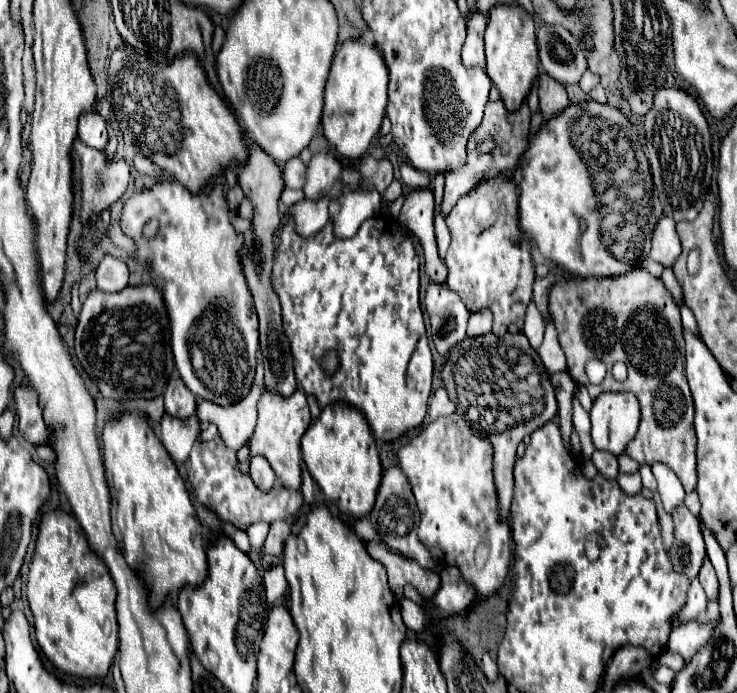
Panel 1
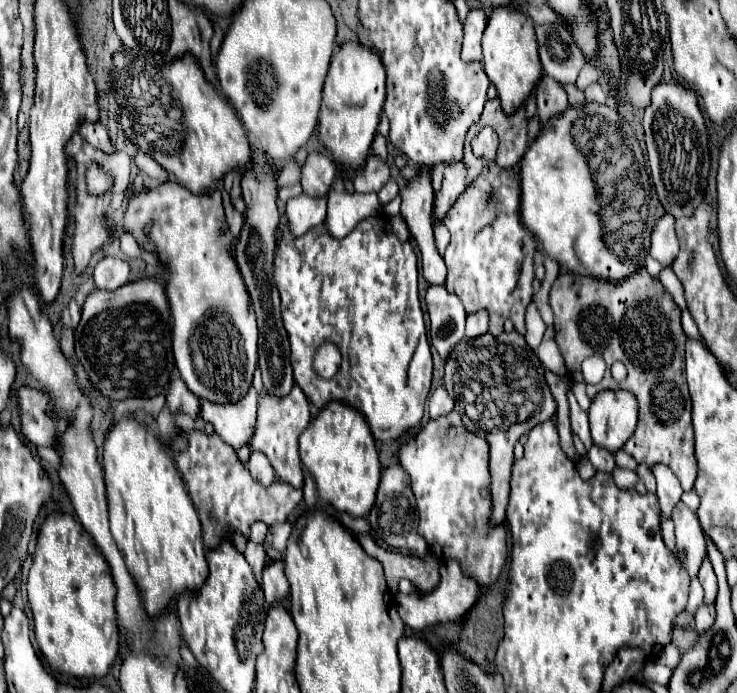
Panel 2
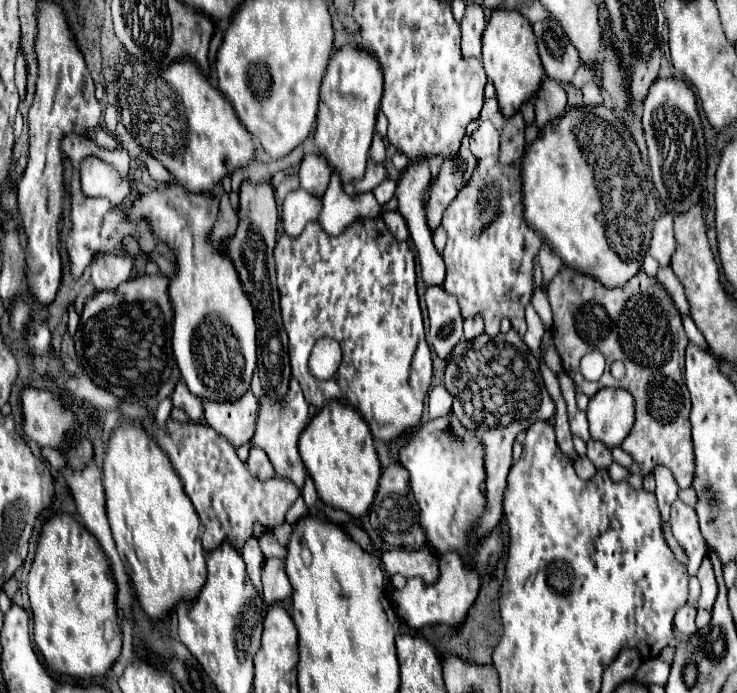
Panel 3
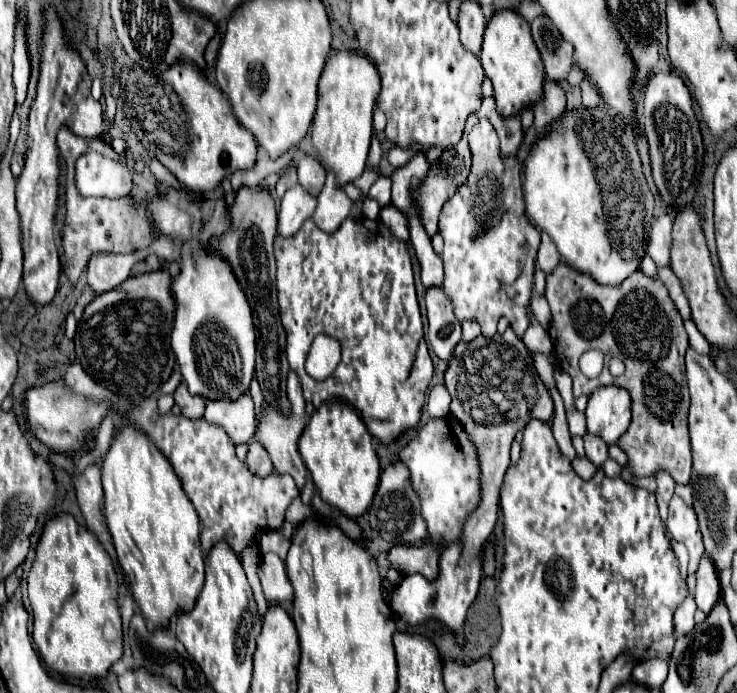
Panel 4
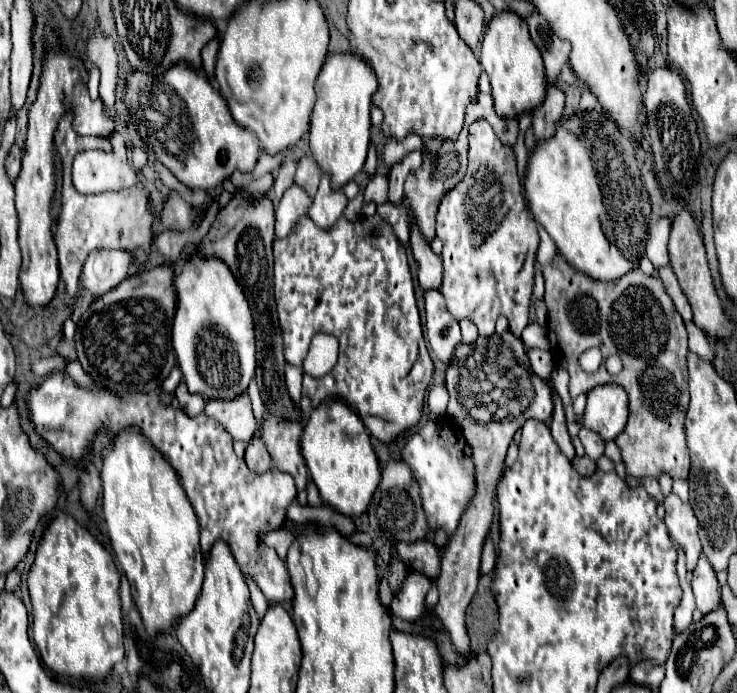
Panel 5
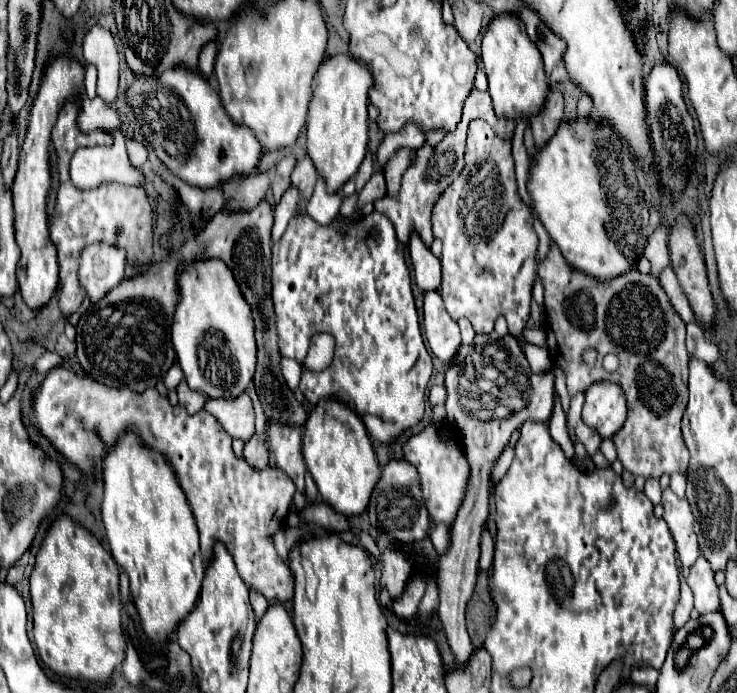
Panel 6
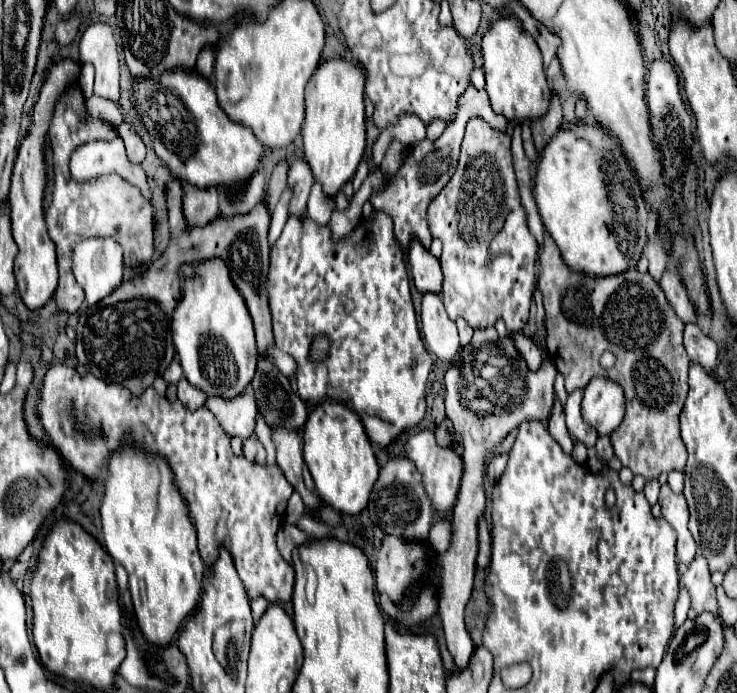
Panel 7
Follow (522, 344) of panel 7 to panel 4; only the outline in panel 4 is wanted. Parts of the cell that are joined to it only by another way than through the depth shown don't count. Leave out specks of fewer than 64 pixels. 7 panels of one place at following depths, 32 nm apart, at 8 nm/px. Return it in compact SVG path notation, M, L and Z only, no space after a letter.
M534 354L534 364L536 364L536 370L538 370L542 382L546 384L548 392L552 396L558 396L558 388L556 388L556 380L554 380L554 372L552 372L548 356L546 354Z

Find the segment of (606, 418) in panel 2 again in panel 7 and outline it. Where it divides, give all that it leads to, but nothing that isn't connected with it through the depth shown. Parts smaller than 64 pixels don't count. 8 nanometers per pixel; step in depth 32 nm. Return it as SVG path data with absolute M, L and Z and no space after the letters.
M592 378L584 388L582 416L600 436L610 436L624 418L622 388L608 378Z

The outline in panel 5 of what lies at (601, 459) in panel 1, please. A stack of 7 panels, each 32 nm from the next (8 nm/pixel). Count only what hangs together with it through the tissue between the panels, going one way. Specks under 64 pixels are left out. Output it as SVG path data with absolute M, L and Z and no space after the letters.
M582 428L578 436L580 436L582 444L584 444L586 456L592 458L594 462L598 462L598 460L604 456L604 440L602 440L596 432L592 432L592 430L588 430L588 428Z

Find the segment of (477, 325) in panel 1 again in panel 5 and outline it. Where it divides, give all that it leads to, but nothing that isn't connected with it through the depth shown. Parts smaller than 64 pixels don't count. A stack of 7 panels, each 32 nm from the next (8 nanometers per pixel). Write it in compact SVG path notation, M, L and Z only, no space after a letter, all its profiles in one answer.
M460 320L462 328L462 342L472 342L478 338L478 328L470 320Z

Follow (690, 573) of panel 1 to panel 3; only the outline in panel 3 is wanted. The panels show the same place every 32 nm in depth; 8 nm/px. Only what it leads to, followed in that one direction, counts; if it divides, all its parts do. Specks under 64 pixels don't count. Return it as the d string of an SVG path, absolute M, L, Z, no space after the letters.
M676 500L672 504L670 524L672 524L672 532L674 532L676 540L678 540L678 544L686 550L688 574L696 576L696 572L700 568L700 562L708 552L706 544L704 544L704 536L702 536L702 532L698 528L698 516L682 500Z

